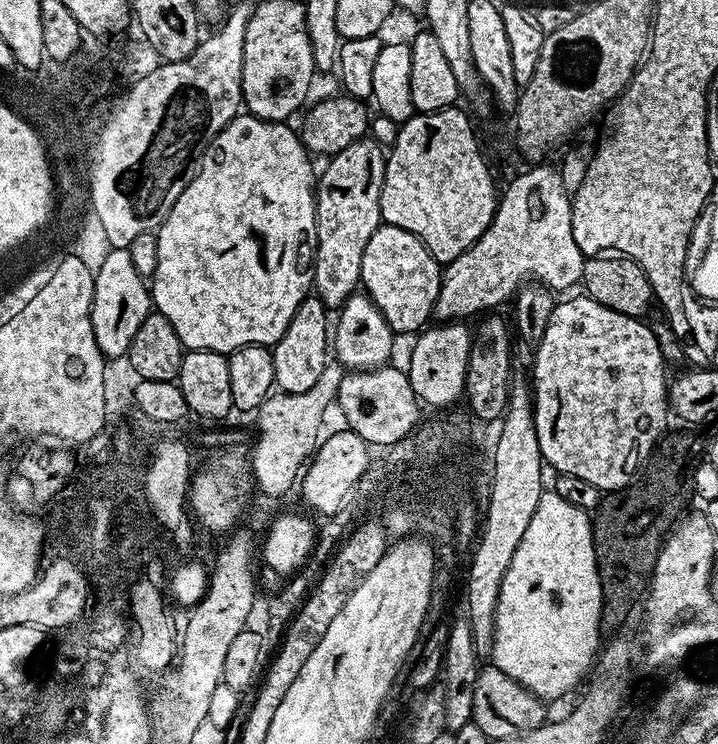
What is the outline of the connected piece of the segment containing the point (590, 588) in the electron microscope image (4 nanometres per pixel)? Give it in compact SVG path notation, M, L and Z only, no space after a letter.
M544 490L534 516L530 519L530 526L522 535L513 561L502 578L491 663L502 670L502 674L510 674L510 678L529 688L541 700L556 700L566 695L583 678L584 671L591 664L593 667L601 647L601 614L602 586L596 569L589 513L578 506L570 506L570 502L566 502L566 498L559 496L555 490Z

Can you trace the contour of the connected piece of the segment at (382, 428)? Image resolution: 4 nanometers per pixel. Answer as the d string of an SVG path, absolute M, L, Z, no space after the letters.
M391 364L375 369L354 370L345 373L336 401L347 418L347 427L359 434L370 446L388 448L412 432L421 420L420 402L407 373Z

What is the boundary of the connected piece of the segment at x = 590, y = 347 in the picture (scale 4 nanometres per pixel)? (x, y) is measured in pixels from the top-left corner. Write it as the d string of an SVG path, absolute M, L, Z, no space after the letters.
M579 294L573 300L561 299L556 305L554 314L550 314L550 322L542 334L539 344L535 345L536 361L530 365L530 384L534 389L534 413L538 446L541 447L543 463L550 469L556 468L557 473L575 474L586 482L598 486L601 493L618 492L631 484L634 477L641 471L642 465L652 455L659 439L665 435L669 427L670 417L670 384L664 381L664 356L660 353L660 344L656 336L643 323L643 319L626 314L618 314L618 310L610 310L602 306L602 302L594 302L586 294Z

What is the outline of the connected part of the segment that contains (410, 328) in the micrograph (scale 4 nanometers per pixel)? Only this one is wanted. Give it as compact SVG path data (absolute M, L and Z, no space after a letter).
M381 223L379 228L370 234L370 242L366 242L366 254L362 254L362 270L360 282L369 300L384 315L386 322L396 334L416 334L433 319L432 307L436 305L442 266L426 250L424 243L410 230L402 230L398 226Z

